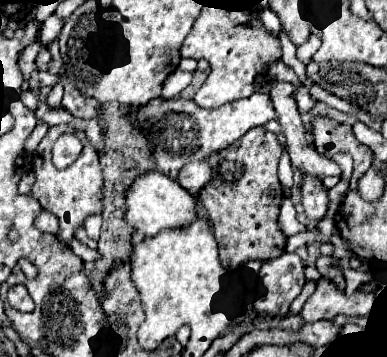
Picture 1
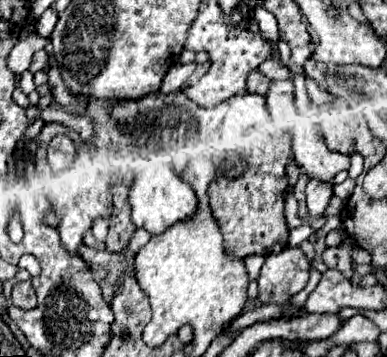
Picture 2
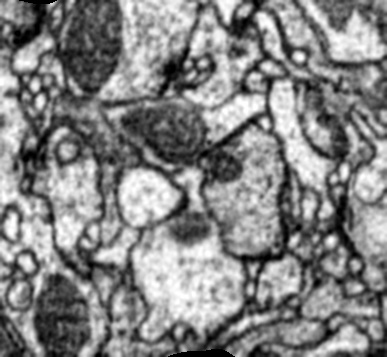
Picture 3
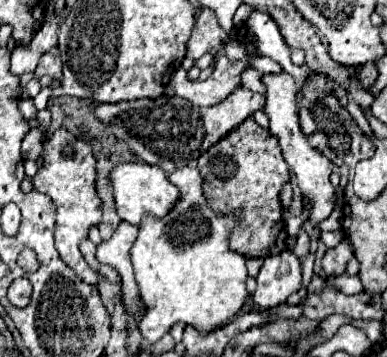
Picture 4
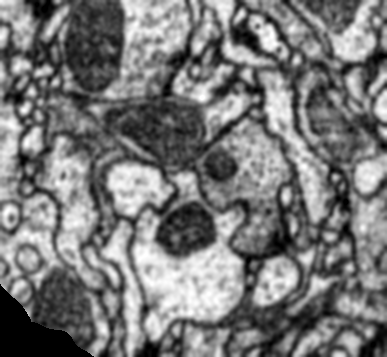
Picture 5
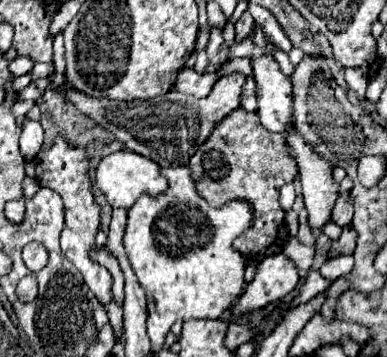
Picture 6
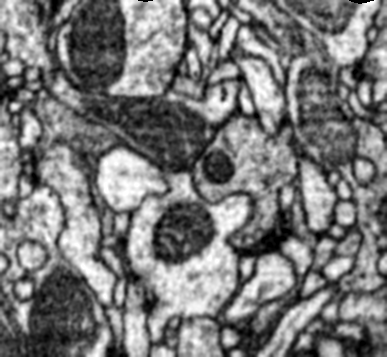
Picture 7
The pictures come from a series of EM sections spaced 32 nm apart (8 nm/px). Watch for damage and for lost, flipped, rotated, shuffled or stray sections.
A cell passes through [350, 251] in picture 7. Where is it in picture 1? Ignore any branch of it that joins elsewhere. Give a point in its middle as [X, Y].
[329, 269]

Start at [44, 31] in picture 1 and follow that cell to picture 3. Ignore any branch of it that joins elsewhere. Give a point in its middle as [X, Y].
[56, 21]

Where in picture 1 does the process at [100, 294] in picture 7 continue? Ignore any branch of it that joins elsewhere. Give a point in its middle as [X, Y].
[73, 194]

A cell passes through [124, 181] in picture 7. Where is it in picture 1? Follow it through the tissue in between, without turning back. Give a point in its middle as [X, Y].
[155, 203]

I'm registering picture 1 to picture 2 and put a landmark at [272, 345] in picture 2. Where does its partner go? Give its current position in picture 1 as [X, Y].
[268, 351]

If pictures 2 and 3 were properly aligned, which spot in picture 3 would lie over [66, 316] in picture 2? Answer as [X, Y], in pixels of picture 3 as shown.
[61, 317]

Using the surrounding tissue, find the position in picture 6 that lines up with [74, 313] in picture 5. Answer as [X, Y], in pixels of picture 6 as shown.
[77, 314]

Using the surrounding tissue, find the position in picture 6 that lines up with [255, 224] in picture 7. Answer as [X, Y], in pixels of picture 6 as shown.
[259, 229]

